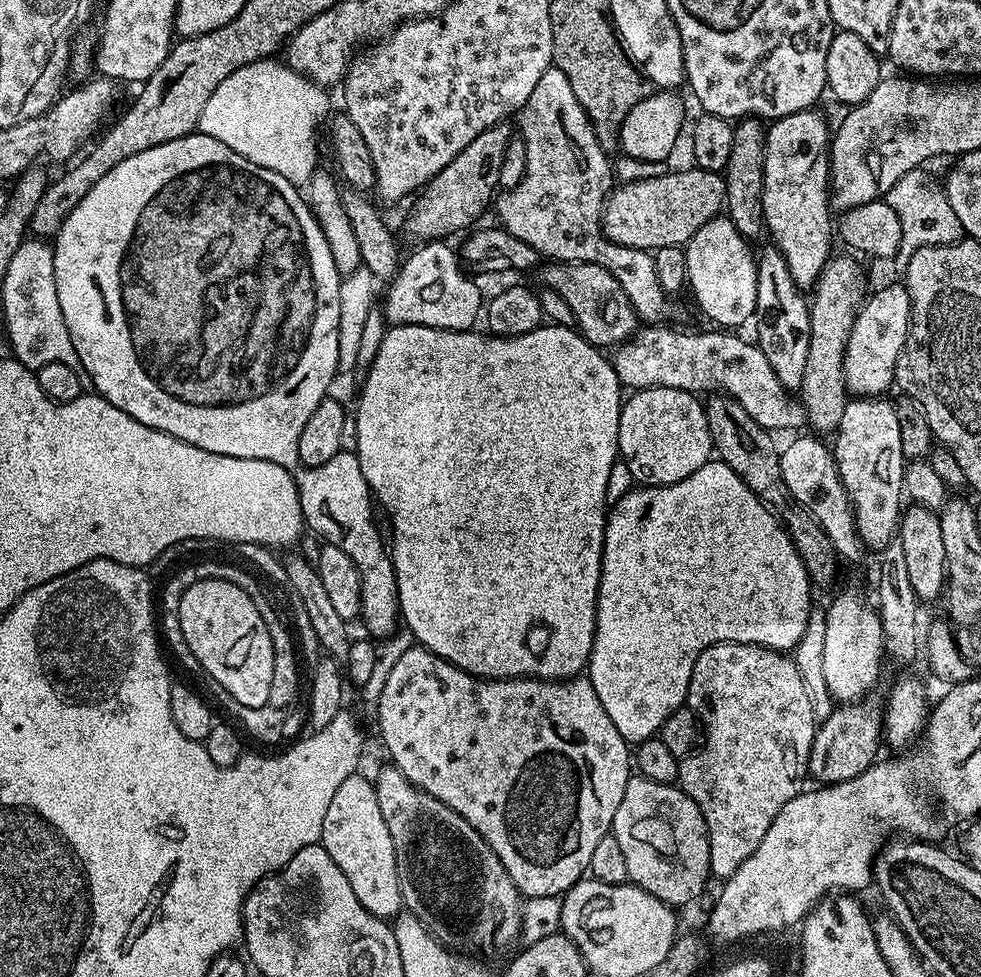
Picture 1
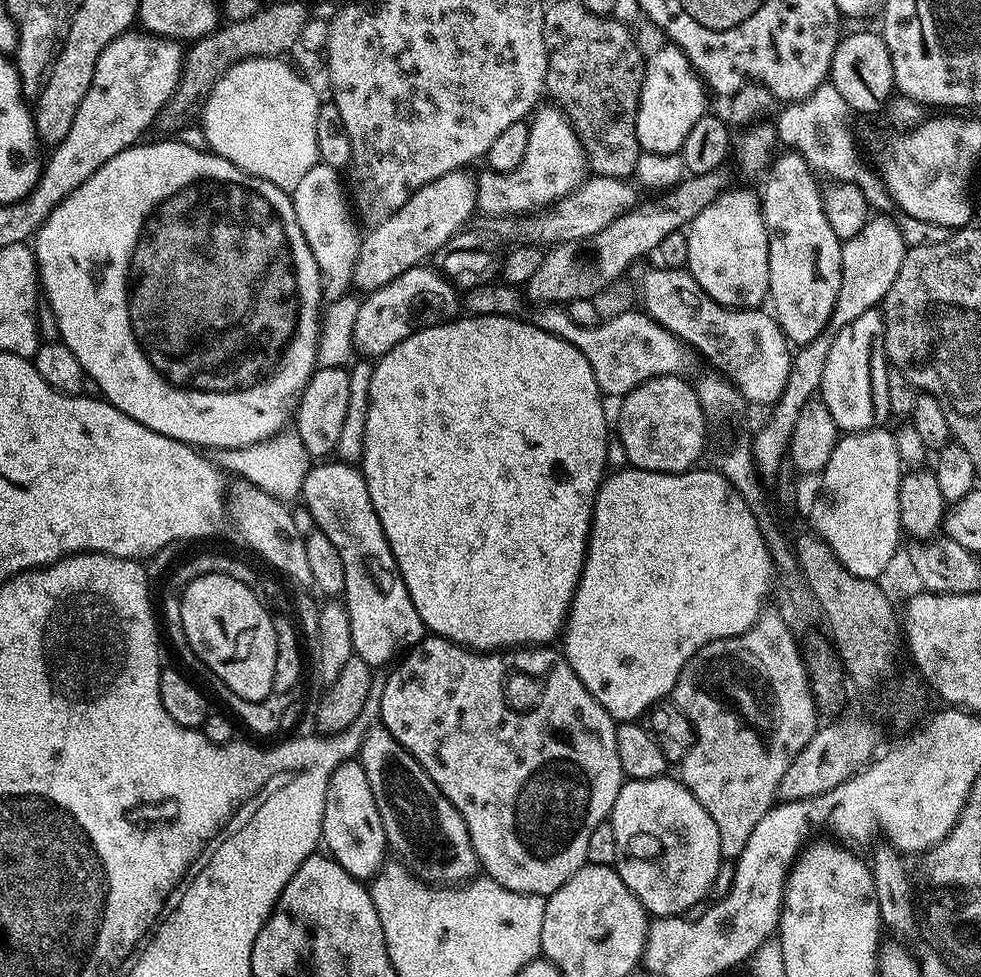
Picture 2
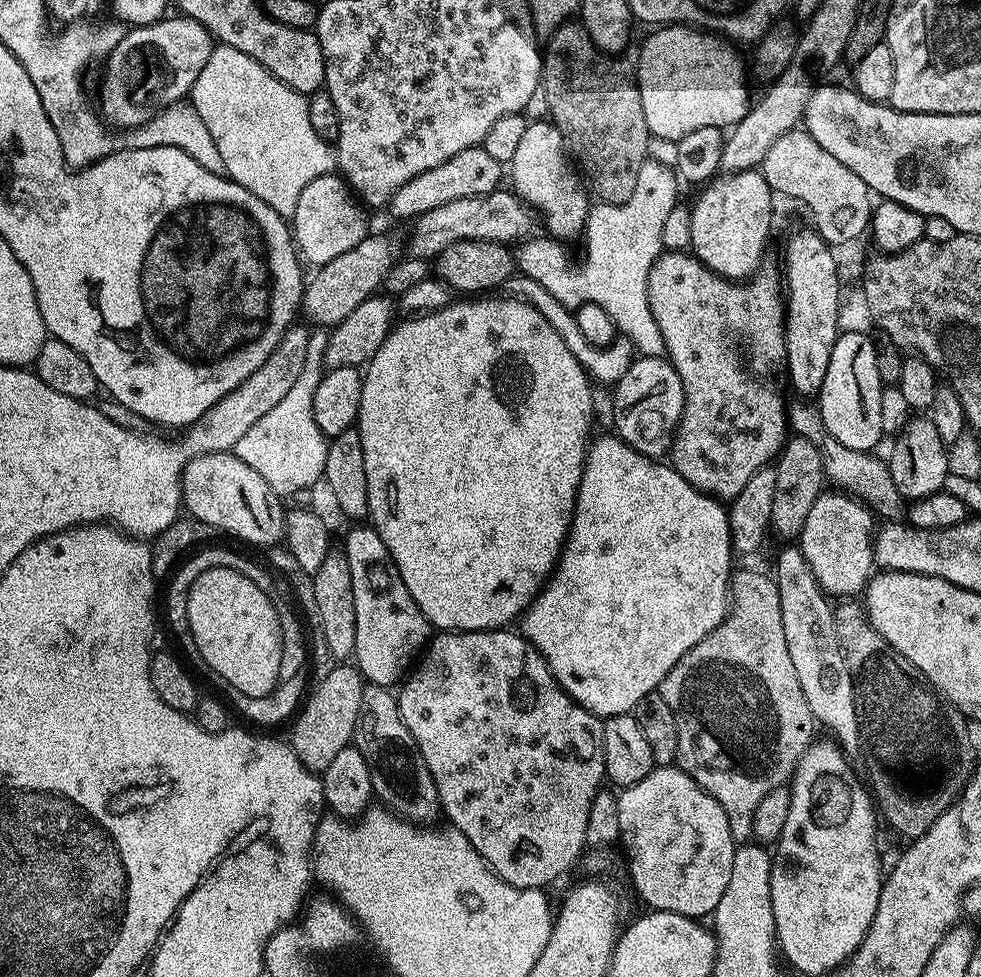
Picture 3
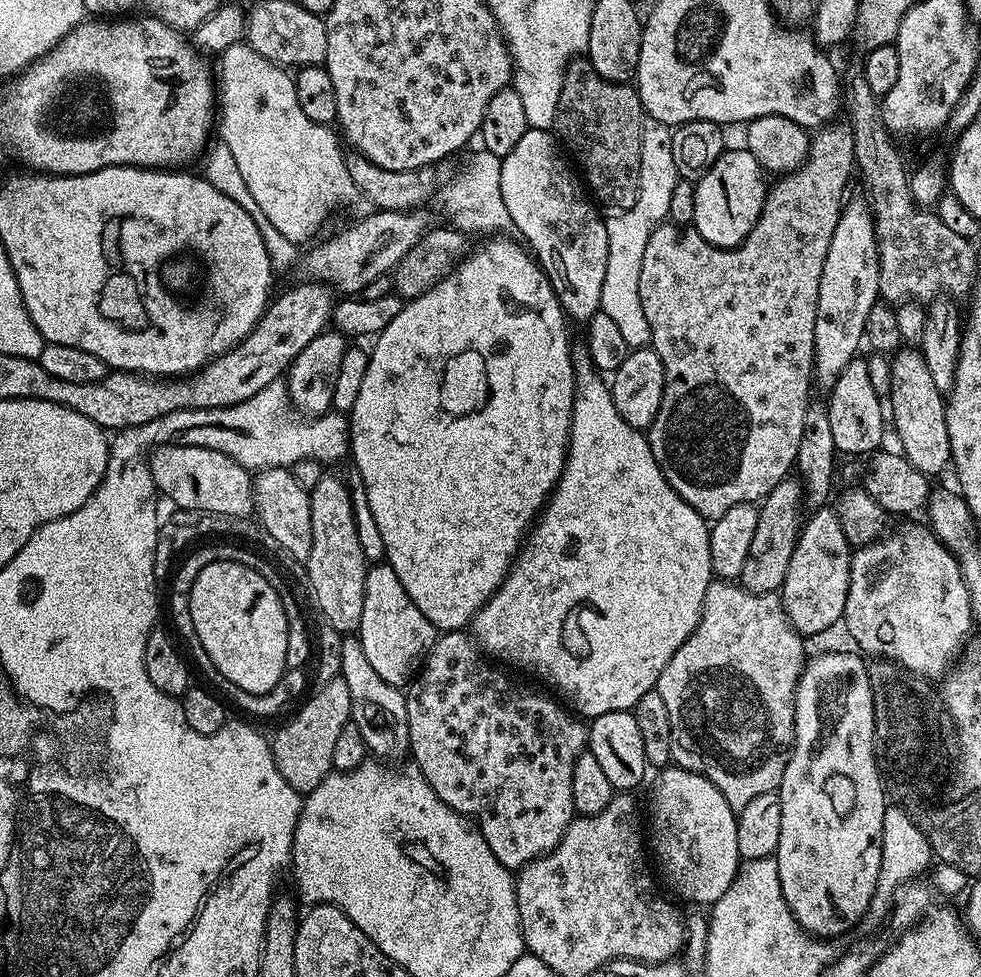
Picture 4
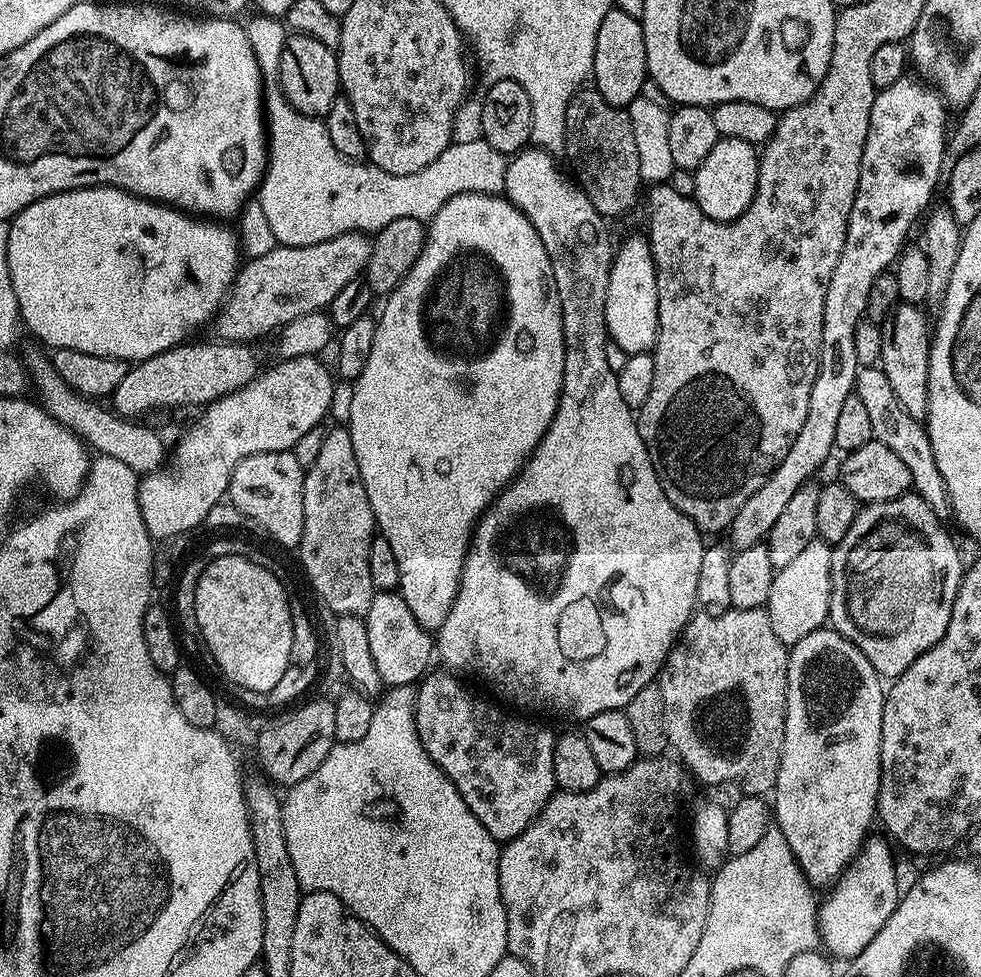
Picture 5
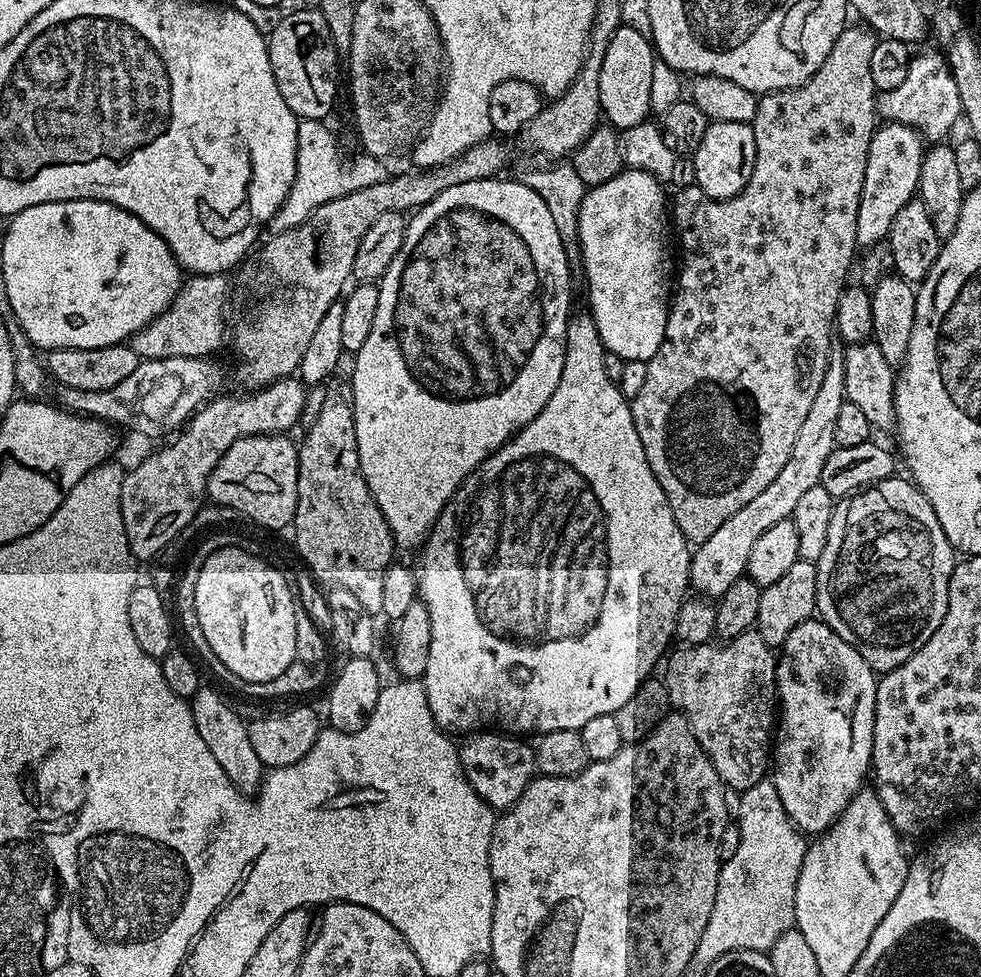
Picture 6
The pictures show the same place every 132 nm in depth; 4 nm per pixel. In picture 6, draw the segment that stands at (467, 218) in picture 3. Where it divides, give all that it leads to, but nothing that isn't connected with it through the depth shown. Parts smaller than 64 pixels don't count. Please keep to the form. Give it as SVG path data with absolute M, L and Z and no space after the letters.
M224 274L189 275L176 291L171 306L133 334L130 346L134 354L141 360L211 357L224 340L224 303L228 300L228 278Z

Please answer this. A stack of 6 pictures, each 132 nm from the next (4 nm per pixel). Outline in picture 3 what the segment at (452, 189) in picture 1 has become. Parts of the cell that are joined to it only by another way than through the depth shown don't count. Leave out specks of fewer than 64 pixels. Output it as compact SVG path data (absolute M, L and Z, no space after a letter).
M368 234L364 240L358 242L352 250L346 251L344 254L334 258L333 261L319 265L315 269L316 272L305 283L304 298L302 301L303 315L308 315L316 326L335 326L342 323L350 314L354 314L354 310L358 306L362 306L362 302L366 302L372 295L383 285L386 274L396 265L397 260L402 256L402 244L396 240L391 240L388 236L374 236Z

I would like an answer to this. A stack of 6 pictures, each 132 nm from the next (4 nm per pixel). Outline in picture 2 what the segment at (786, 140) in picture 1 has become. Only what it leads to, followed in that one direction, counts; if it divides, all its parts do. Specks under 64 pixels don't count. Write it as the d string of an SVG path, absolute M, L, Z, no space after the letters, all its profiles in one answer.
M788 150L781 157L779 155L769 167L765 179L760 197L768 240L769 299L774 304L772 310L786 340L796 346L809 344L818 338L818 334L825 332L830 314L834 314L834 302L838 302L838 286L842 286L842 241L826 218L822 188L816 185L818 176L800 154Z

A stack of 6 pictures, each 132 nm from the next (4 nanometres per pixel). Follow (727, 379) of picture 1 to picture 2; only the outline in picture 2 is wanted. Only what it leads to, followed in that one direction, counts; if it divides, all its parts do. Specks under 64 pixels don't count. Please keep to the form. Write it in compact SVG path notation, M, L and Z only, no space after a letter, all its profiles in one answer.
M545 304L535 311L530 316L531 323L570 342L570 346L586 354L586 362L590 362L594 378L605 397L623 398L647 380L687 373L687 368L692 364L694 356L688 345L670 330L664 329L659 322L650 319L643 310L620 312L609 320L608 317L601 319L598 326L578 326L578 322L570 318L567 307L564 306Z

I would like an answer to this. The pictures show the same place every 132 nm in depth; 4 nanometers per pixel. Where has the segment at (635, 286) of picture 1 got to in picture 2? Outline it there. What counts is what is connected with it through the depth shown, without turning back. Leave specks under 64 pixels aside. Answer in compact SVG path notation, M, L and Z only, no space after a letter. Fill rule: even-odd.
M540 106L530 116L530 142L526 158L509 172L484 170L476 176L476 207L488 218L515 216L523 218L553 205L583 184L589 175L588 159L572 123L559 107ZM657 266L658 268L644 268L640 272L640 277L636 280L636 292L640 295L643 311L648 313L650 319L659 322L664 329L670 330L681 341L688 345L693 351L699 352L716 368L721 375L724 375L737 388L739 393L745 397L747 403L765 404L771 406L776 403L778 397L781 396L782 390L785 389L786 380L789 377L790 366L792 365L792 350L789 341L786 340L784 332L781 330L780 324L777 322L775 315L769 311L764 312L760 308L727 308L718 302L714 302L714 298L710 298L710 294L706 294L706 290L702 290L702 286L698 286L698 282L688 271L687 267L668 268L665 266Z

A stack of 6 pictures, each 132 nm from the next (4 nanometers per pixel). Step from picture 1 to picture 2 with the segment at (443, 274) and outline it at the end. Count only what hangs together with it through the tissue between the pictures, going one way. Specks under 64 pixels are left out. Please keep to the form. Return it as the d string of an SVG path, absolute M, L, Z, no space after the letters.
M435 267L411 268L406 270L406 274L398 274L394 282L386 282L386 286L367 293L360 300L353 334L355 351L361 352L359 355L364 358L379 358L398 346L398 342L410 338L410 334L446 320L457 319L461 312L461 293Z

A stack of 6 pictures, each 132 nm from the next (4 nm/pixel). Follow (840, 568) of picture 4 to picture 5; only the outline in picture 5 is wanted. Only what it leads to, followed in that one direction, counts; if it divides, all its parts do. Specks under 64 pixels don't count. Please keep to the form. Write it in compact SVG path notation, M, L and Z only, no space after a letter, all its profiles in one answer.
M819 538L814 539L789 565L777 568L774 583L770 585L766 611L778 642L789 646L797 644L806 638L806 634L814 634L829 623L832 549L833 545Z

